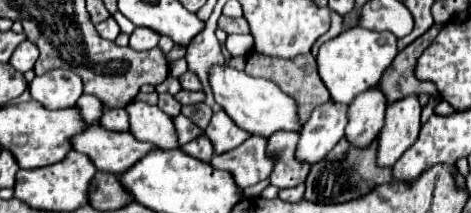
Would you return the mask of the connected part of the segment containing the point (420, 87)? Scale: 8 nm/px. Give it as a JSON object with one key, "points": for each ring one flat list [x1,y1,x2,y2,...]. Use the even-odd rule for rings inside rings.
{"points":[[434,23,422,37,418,37,414,43,410,43,406,49,402,49,390,69,386,69,386,73,382,75,382,81,380,81,380,89,384,91,388,103,392,101,398,101,406,95,420,95,420,93,428,93,432,97,438,95,436,91,436,85,432,81,420,81,416,79,416,63,418,63,418,57,420,53,424,53,424,49,432,43,432,39,436,39,436,35,440,33,444,25,442,23]]}

